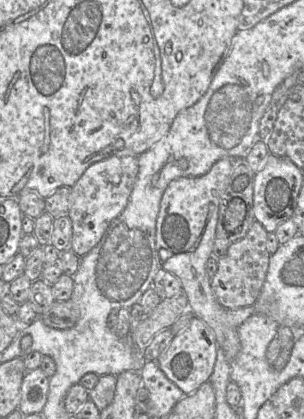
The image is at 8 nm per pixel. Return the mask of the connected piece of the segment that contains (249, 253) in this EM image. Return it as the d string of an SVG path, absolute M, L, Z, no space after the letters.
M254 221L247 234L227 249L217 264L215 275L211 278L211 289L218 302L228 310L253 305L263 287L269 268L271 255L267 250L268 232L258 222Z

